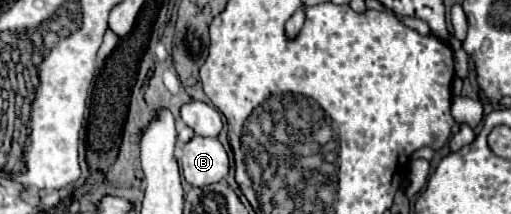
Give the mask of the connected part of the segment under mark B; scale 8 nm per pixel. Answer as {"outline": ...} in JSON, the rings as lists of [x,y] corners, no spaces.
{"outline":[[[194,136],[182,150],[182,174],[192,186],[208,186],[226,178],[230,170],[228,154],[218,138]]]}

